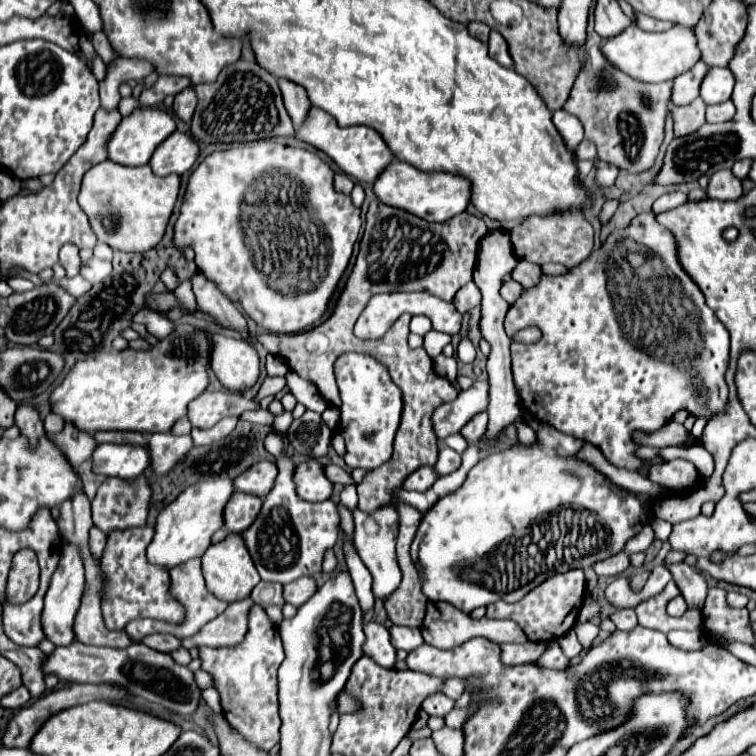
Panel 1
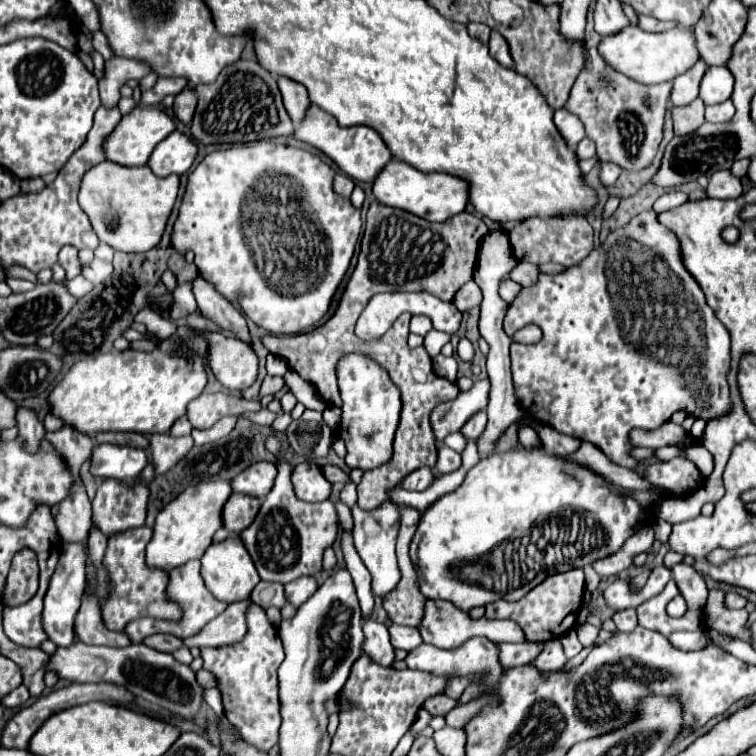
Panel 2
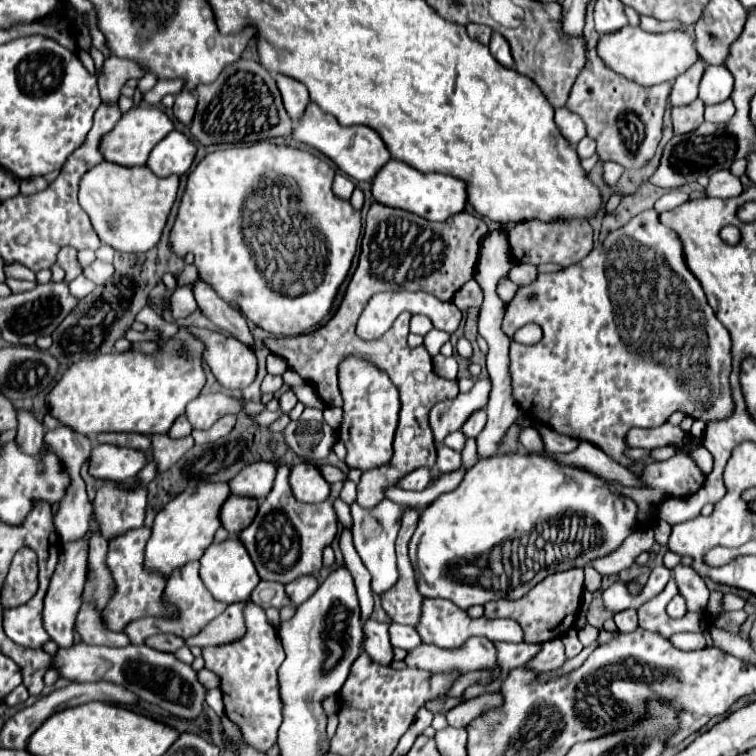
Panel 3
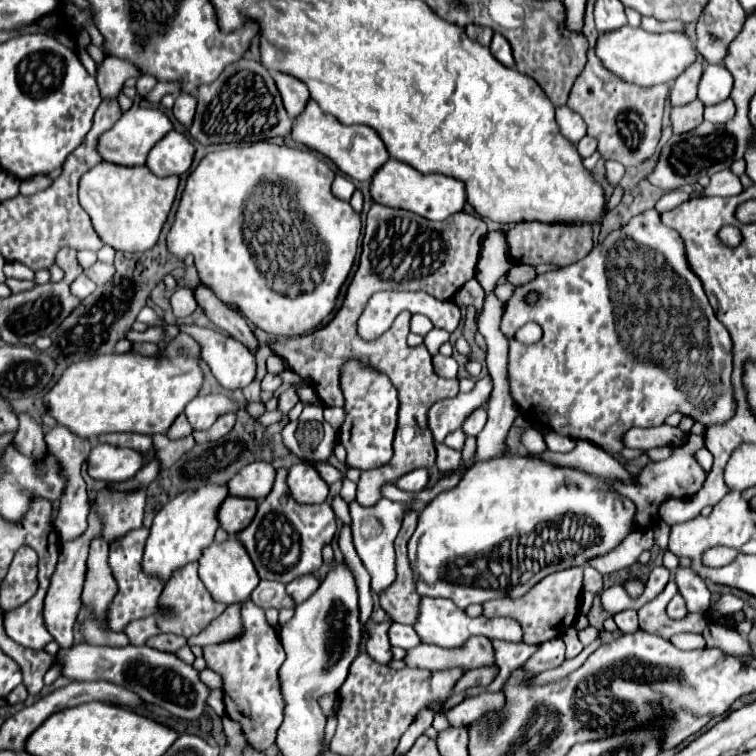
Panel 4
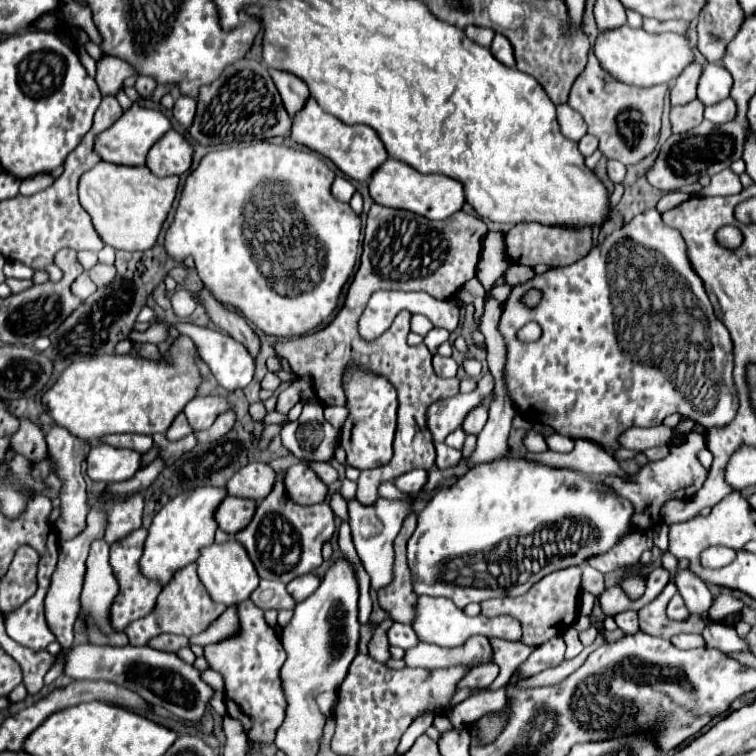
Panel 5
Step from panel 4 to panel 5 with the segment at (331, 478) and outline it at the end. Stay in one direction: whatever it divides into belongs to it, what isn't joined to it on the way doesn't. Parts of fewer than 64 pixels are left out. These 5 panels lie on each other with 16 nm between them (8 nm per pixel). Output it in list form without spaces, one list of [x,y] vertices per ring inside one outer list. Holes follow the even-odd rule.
[[[310,462],[310,468],[314,468],[314,472],[318,472],[318,476],[326,482],[326,484],[332,484],[332,482],[336,482],[340,476],[338,476],[338,472],[330,466],[330,464],[326,464],[326,462]]]

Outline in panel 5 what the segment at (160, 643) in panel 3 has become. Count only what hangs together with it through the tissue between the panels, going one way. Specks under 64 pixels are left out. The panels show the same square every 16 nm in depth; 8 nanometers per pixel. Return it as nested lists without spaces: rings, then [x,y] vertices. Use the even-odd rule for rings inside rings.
[[[160,634],[148,640],[148,646],[164,652],[178,652],[182,646],[188,646],[188,638],[176,636],[176,634]]]

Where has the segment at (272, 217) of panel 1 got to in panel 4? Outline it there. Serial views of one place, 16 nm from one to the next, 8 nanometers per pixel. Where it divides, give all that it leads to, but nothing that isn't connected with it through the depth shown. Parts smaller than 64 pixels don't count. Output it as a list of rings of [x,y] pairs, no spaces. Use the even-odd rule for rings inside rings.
[[[254,142],[242,148],[210,152],[188,176],[176,222],[168,232],[168,250],[176,258],[192,254],[200,280],[204,280],[226,304],[240,308],[258,328],[272,336],[308,334],[332,312],[340,286],[352,270],[360,238],[360,214],[354,212],[348,202],[332,194],[332,180],[334,172],[330,166],[308,150]],[[270,184],[284,188],[296,210],[266,208],[278,202],[276,194],[272,196],[272,190],[266,190]]]

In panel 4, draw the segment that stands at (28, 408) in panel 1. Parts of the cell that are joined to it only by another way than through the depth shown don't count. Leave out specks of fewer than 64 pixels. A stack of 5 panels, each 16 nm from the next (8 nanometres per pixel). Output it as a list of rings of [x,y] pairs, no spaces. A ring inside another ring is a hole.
[[[18,414],[20,426],[18,432],[14,436],[16,448],[22,454],[34,456],[34,458],[42,458],[46,452],[46,444],[44,444],[44,428],[40,422],[36,422],[30,414]]]

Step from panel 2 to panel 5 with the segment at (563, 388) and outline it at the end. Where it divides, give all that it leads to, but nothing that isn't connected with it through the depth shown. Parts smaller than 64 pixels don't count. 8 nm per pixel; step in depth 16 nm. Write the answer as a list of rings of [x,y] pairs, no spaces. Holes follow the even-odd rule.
[[[646,210],[606,236],[606,240],[600,246],[594,246],[582,260],[548,270],[530,282],[516,286],[504,304],[500,332],[508,340],[506,384],[518,410],[534,420],[538,416],[540,424],[550,424],[562,436],[602,444],[610,454],[616,454],[622,448],[618,438],[624,430],[632,426],[660,426],[664,418],[674,412],[704,428],[728,424],[728,420],[736,416],[732,340],[726,326],[716,318],[702,280],[692,272],[686,256],[682,236],[674,228],[664,226],[660,212]],[[640,268],[650,270],[650,306],[640,306],[638,302],[642,298],[642,286],[638,284]],[[532,288],[540,290],[542,298],[538,306],[528,308],[522,304],[522,298]],[[528,322],[538,322],[542,328],[542,338],[534,344],[516,340],[516,332]]]

